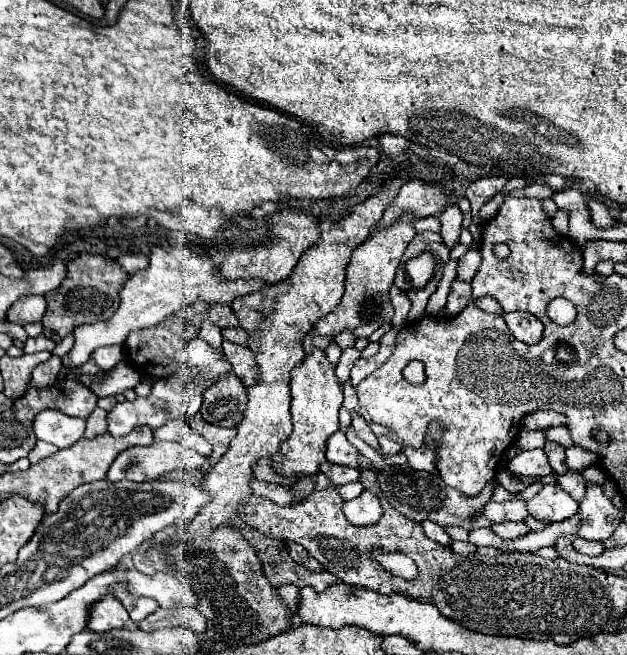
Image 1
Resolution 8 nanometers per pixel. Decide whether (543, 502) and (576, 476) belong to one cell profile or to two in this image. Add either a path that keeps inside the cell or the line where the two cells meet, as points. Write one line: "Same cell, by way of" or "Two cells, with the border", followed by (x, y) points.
Two cells, with the border (557, 484), (560, 485), (560, 487), (564, 489), (564, 491), (567, 491), (577, 502), (579, 502)

